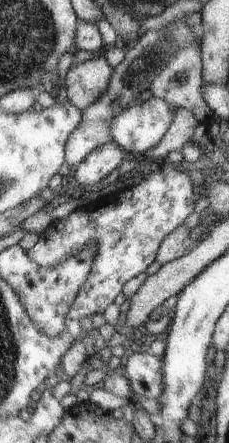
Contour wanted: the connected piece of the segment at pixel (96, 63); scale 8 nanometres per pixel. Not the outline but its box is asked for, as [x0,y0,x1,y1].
[66,55,114,110]

